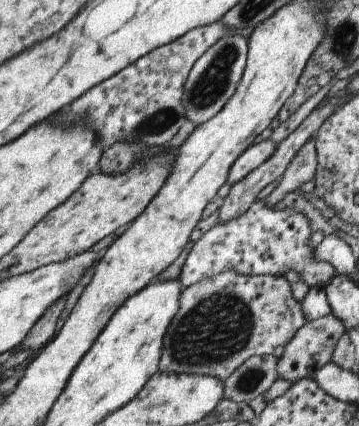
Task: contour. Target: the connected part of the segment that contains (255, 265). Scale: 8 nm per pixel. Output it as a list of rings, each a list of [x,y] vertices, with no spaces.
[[[256,201],[243,216],[213,226],[193,243],[178,277],[179,284],[185,289],[223,272],[284,277],[289,270],[293,270],[310,288],[325,288],[336,276],[336,271],[331,264],[313,256],[315,247],[308,244],[312,232],[311,222],[303,212],[291,208],[277,210],[264,201]]]

